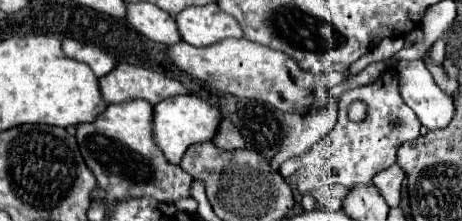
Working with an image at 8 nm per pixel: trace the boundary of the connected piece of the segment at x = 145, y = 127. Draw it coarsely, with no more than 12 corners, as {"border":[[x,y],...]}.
{"border":[[146,100],[80,124],[80,152],[106,200],[190,196]]}

